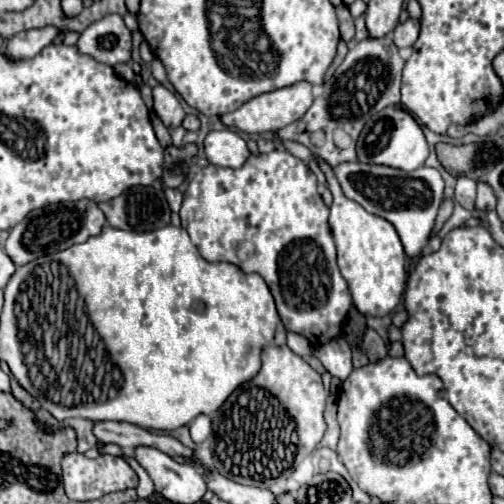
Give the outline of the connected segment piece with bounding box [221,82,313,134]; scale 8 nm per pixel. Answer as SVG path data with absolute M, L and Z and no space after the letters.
M297 82L297 84L291 84L287 88L279 88L279 90L255 96L249 102L245 102L241 108L237 108L237 110L233 110L229 114L223 114L221 120L223 120L225 126L235 128L235 130L243 130L243 132L249 132L249 134L255 134L255 132L277 132L283 126L297 122L309 110L311 102L313 102L311 84L309 82Z

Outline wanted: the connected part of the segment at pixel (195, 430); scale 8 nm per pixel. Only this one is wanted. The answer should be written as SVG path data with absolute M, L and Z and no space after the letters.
M201 414L201 416L197 416L197 418L189 424L189 428L191 428L191 438L193 438L193 442L195 442L195 444L201 444L201 442L211 434L211 418L205 416L205 414Z

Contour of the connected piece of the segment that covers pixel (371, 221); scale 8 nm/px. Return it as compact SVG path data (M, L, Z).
M315 156L333 196L329 224L331 224L335 244L337 244L337 264L339 264L343 278L349 284L353 304L363 316L383 318L397 308L405 292L405 278L407 278L405 250L399 240L399 234L391 222L375 214L369 214L361 204L345 198L331 166L322 158Z

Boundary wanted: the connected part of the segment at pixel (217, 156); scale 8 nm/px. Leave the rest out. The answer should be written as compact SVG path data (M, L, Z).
M229 128L209 132L203 140L203 150L211 164L229 168L241 168L251 156L245 140Z

